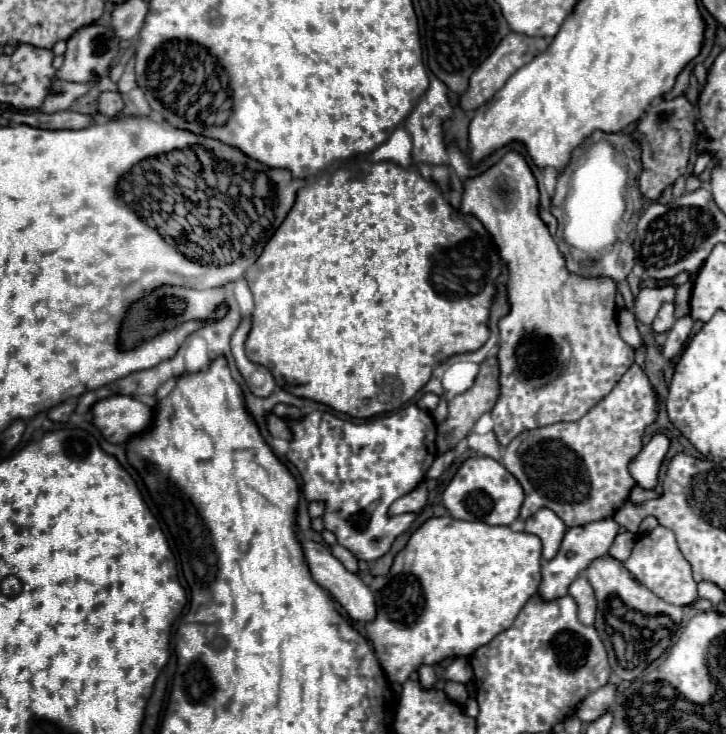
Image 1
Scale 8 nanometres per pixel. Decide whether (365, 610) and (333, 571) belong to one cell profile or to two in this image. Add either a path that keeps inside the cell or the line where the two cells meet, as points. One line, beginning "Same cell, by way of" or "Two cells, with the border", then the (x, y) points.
Same cell, by way of (353, 582)

